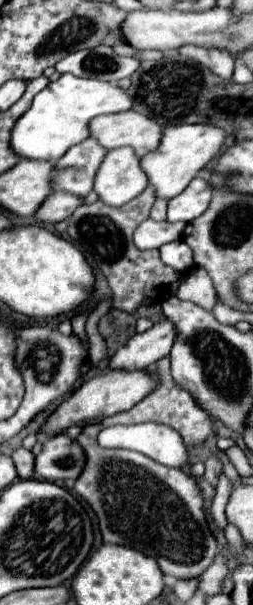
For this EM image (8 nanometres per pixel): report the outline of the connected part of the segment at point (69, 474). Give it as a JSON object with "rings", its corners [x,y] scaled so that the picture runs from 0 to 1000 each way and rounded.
{"rings":[[[225,721],[170,734],[170,744],[138,754],[138,787],[170,793],[265,793],[304,790],[336,770],[336,750],[320,737],[265,724]]]}

